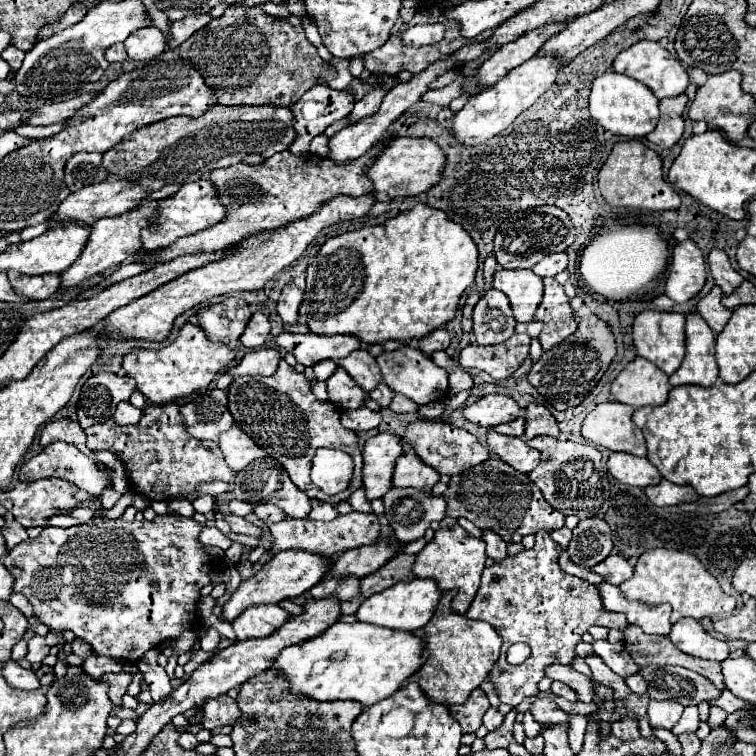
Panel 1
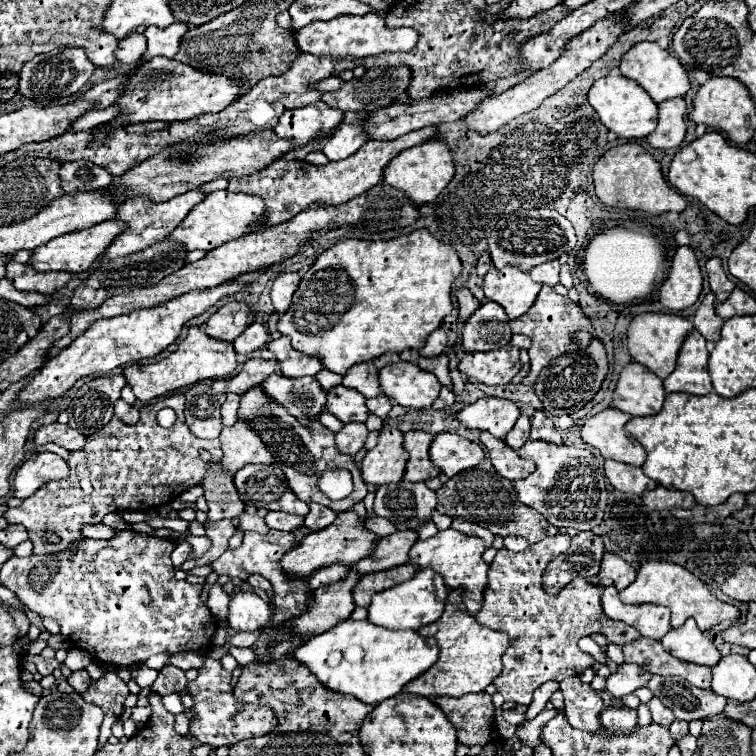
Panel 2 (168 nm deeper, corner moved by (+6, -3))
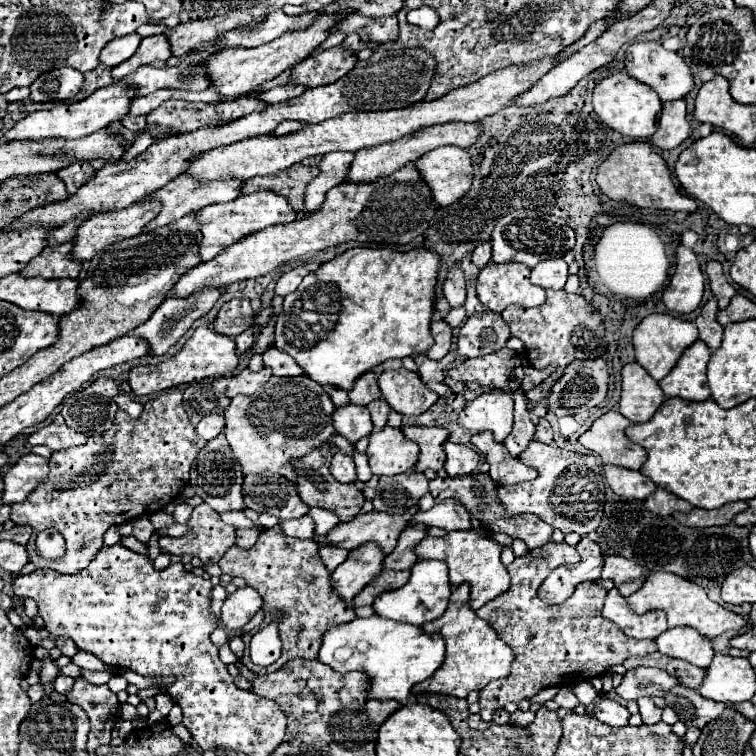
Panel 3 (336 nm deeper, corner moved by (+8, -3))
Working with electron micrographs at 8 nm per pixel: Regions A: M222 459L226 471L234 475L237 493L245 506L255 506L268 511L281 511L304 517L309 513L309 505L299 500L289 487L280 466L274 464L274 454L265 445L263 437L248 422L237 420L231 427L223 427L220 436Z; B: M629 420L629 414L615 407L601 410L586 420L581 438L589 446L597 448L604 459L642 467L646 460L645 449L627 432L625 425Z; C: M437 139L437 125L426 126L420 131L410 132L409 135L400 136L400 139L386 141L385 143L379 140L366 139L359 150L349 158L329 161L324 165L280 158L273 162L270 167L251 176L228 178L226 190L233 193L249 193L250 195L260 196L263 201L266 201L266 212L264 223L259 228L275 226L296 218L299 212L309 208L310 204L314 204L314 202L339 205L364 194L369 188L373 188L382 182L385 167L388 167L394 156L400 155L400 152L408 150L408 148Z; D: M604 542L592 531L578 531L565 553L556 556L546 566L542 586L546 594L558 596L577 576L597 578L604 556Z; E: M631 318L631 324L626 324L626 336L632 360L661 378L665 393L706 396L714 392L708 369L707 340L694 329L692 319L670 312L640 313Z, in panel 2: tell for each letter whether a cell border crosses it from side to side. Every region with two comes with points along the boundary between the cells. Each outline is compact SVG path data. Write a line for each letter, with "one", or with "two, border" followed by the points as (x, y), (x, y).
A: two, border (273, 464), (247, 464), (233, 474)
B: one
C: one
D: one
E: two, border (694, 329), (680, 345), (674, 368), (661, 380)

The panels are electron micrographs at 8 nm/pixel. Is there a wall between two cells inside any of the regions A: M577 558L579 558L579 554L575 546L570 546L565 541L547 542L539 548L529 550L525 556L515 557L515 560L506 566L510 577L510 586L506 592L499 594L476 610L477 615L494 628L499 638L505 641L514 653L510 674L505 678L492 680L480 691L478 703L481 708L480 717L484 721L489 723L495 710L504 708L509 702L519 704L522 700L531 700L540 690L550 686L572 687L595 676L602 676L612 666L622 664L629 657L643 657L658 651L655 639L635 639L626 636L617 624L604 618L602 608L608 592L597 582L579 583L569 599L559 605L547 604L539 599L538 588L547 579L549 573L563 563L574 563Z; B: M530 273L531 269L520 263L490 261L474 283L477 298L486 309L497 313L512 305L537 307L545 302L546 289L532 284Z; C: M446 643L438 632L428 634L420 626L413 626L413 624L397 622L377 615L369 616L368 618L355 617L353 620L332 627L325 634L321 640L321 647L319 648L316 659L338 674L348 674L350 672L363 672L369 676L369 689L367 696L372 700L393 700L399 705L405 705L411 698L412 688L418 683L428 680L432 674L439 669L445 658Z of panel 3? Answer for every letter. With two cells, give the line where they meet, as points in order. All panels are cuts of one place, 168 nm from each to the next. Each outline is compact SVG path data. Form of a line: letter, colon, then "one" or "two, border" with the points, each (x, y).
A: one
B: one
C: one

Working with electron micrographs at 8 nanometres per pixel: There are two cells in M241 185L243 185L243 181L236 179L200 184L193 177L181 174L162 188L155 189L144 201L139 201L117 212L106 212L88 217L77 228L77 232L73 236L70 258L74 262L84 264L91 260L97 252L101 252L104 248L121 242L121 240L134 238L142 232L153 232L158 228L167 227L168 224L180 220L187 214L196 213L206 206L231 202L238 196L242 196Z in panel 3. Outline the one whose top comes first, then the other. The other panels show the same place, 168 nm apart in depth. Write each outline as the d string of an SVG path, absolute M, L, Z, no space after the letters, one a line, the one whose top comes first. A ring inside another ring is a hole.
M181 174L173 180L170 180L170 182L162 188L155 189L148 195L147 198L158 202L161 208L159 214L156 214L153 220L150 220L148 224L143 226L142 232L153 232L158 228L167 227L168 224L180 220L187 214L196 213L206 206L231 202L231 200L235 200L238 196L242 196L240 191L241 185L243 185L243 181L236 179L217 180L200 184L198 180L195 180L193 177Z
M146 198L144 201L139 201L117 212L106 212L88 217L77 228L77 232L73 236L70 258L74 262L84 264L84 262L91 260L97 252L103 251L104 248L121 242L121 240L138 236L139 233L142 233L143 226L153 220L156 214L159 214L160 208L161 206L158 202Z

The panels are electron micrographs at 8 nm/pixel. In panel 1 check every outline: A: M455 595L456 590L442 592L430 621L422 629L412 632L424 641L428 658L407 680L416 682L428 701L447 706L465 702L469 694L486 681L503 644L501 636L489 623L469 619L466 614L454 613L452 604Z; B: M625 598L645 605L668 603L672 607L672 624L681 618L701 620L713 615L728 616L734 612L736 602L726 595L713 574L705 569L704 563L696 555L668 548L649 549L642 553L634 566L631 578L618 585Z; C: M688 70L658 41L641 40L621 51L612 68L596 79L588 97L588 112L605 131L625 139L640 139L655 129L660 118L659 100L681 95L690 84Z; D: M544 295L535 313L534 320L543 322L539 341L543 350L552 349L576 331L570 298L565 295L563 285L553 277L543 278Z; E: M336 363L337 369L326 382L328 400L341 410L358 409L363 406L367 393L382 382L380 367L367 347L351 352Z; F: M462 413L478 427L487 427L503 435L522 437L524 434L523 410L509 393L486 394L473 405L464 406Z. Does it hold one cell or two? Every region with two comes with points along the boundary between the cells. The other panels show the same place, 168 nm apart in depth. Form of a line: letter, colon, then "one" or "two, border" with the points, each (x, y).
A: one
B: one
C: two, border (611, 70), (627, 74), (639, 80), (660, 99)
D: one
E: two, border (338, 366), (352, 379), (367, 392)
F: two, border (522, 415), (513, 420), (500, 422), (490, 428)

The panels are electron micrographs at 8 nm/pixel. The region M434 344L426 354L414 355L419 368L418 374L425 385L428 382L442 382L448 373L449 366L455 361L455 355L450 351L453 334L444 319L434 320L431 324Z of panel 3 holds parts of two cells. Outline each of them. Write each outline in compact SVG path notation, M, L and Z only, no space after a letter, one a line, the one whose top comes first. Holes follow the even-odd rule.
M444 319L434 320L431 324L431 332L434 338L434 344L427 350L427 357L430 360L439 360L450 352L450 346L453 342L453 334L450 326Z
M450 351L439 360L430 360L426 354L414 355L414 360L419 368L418 374L425 385L428 382L442 382L448 373L449 366L455 361L455 355Z

